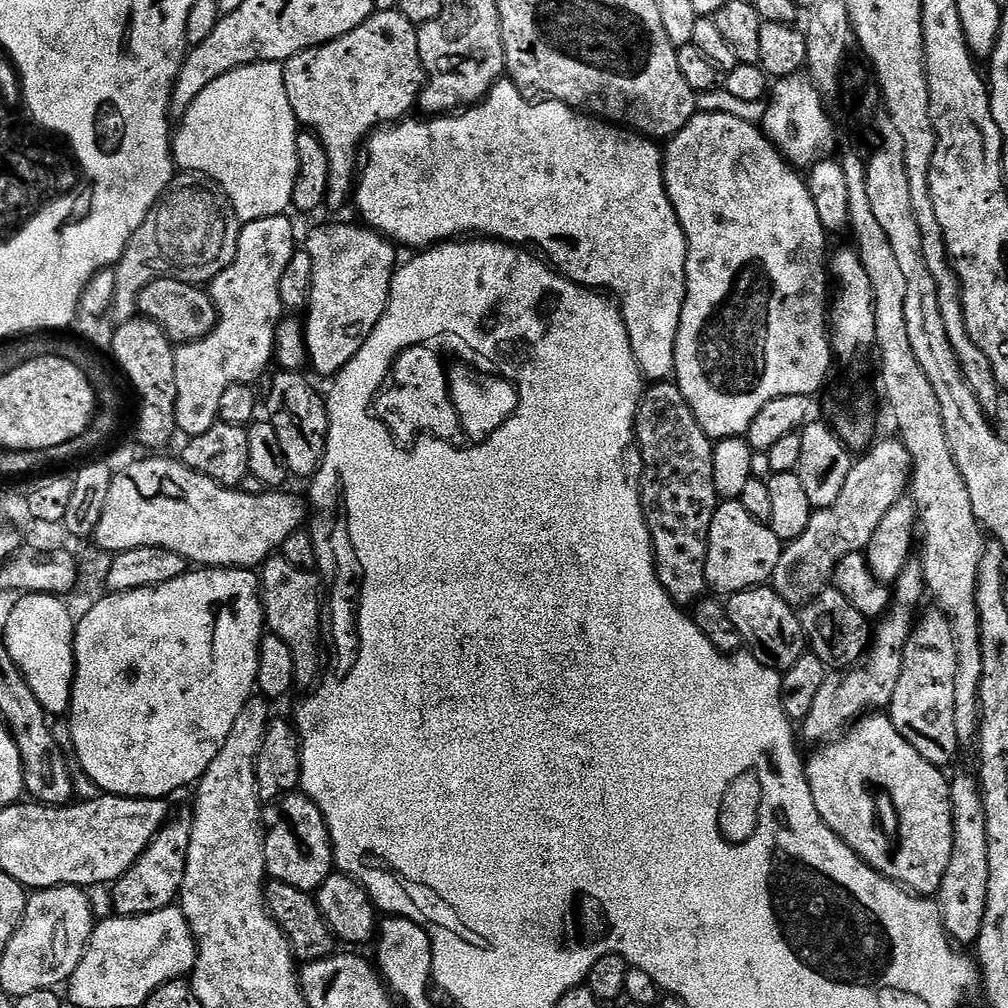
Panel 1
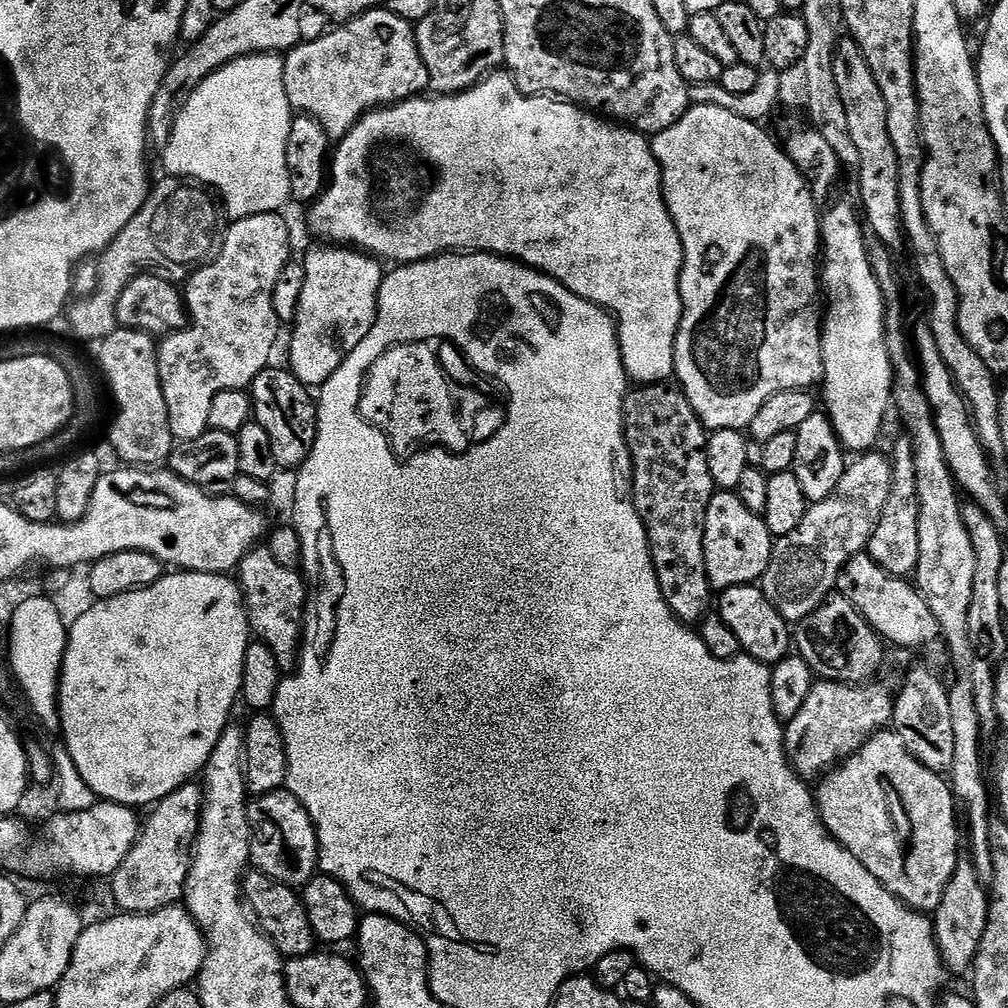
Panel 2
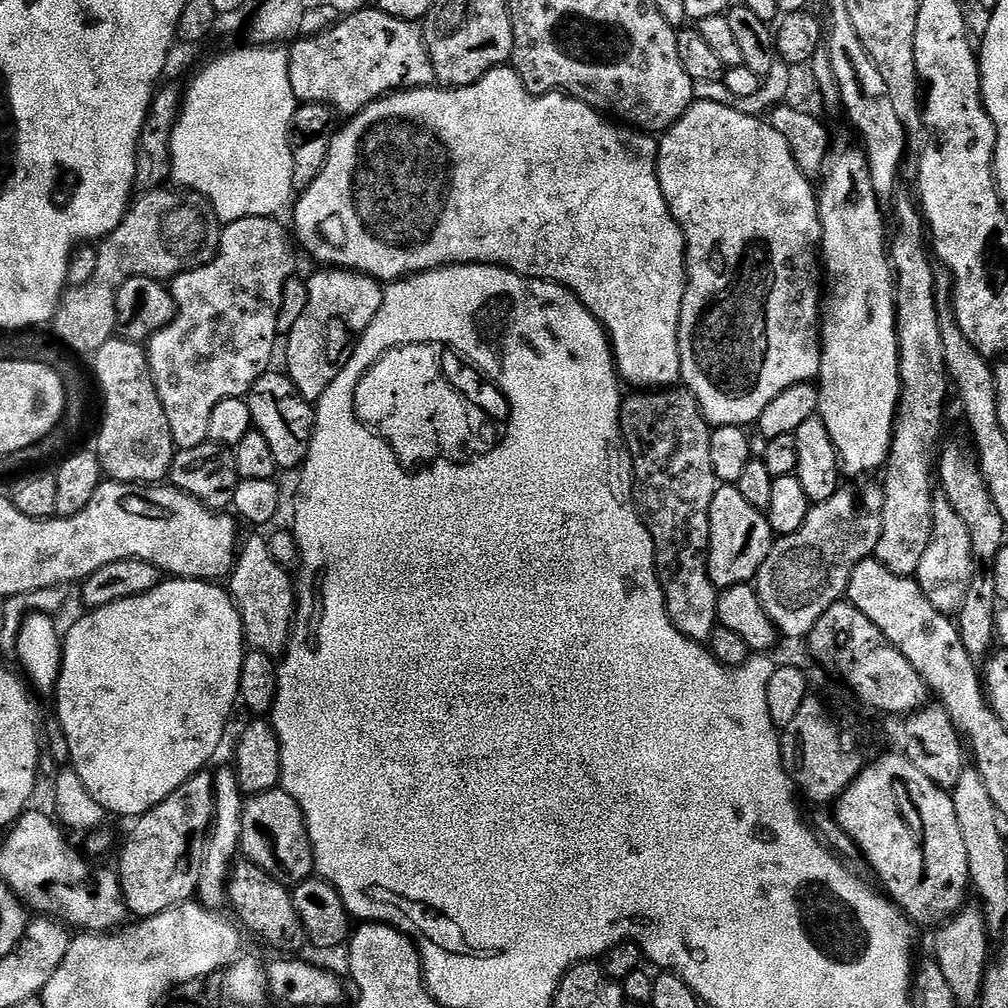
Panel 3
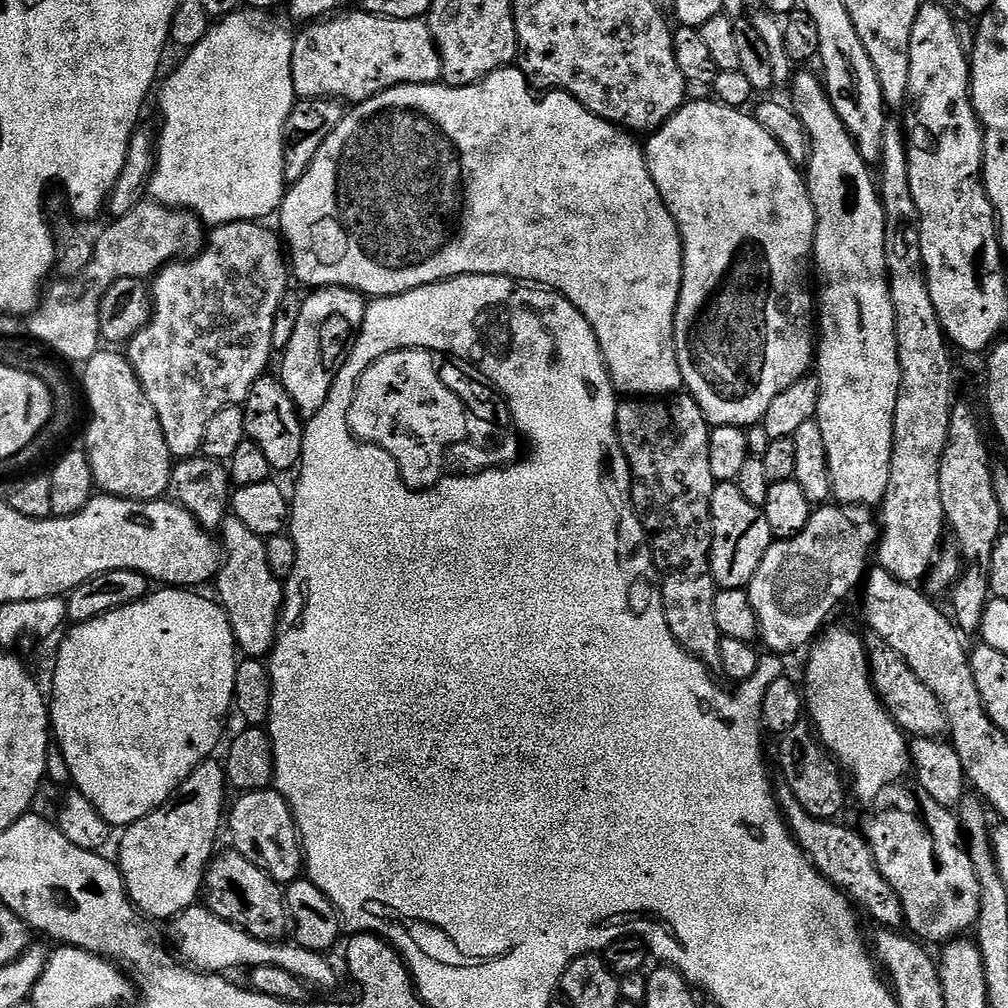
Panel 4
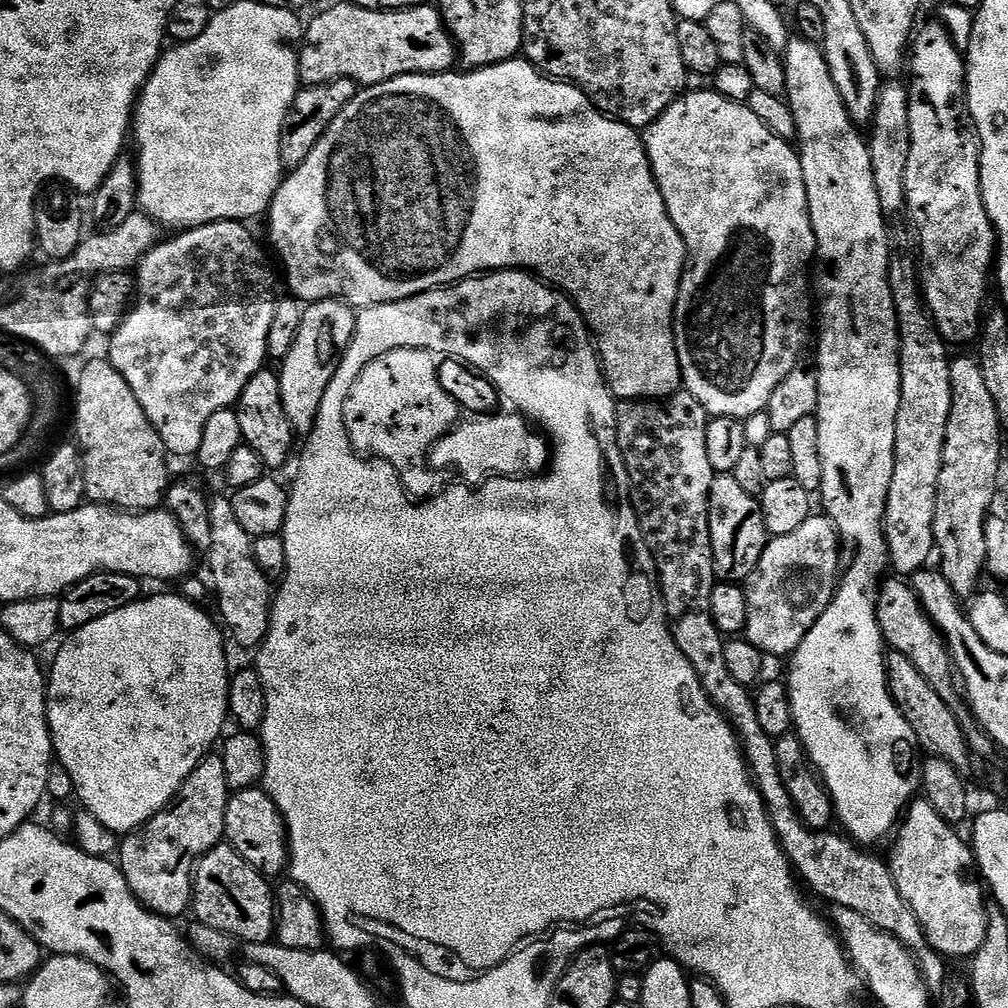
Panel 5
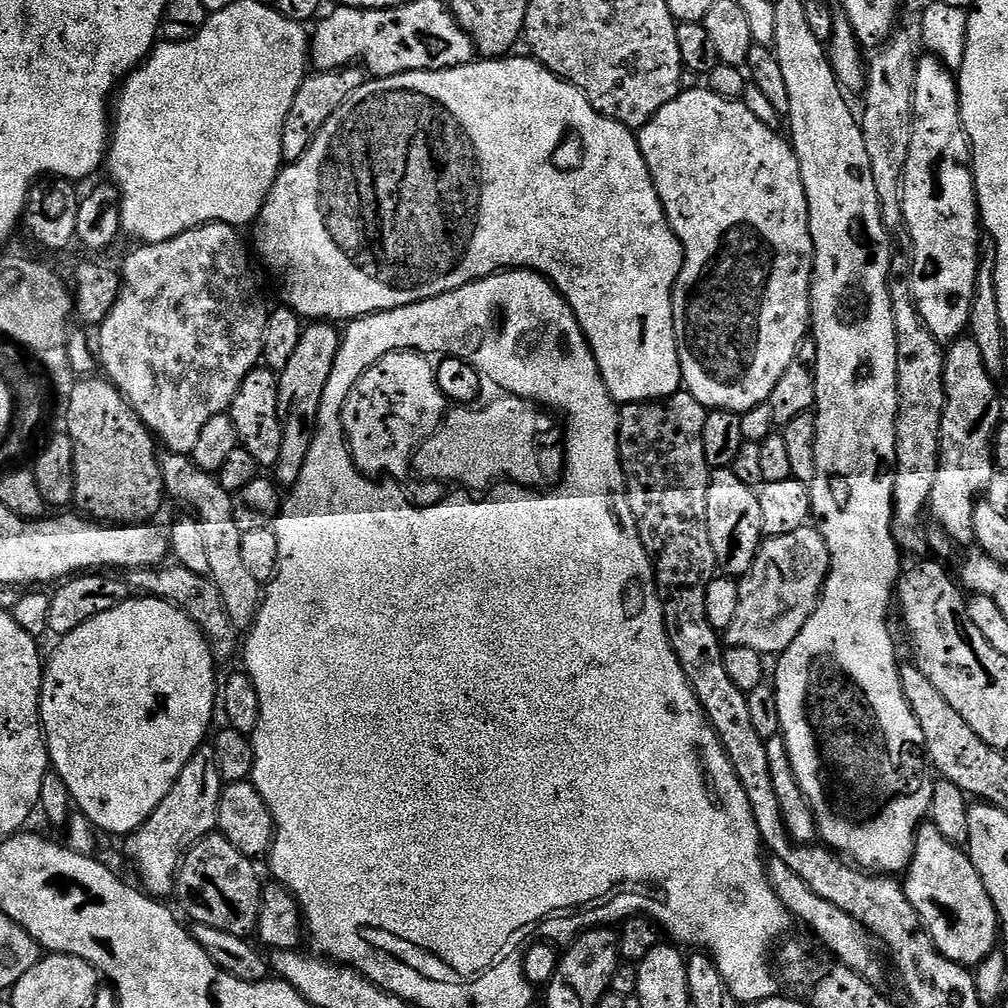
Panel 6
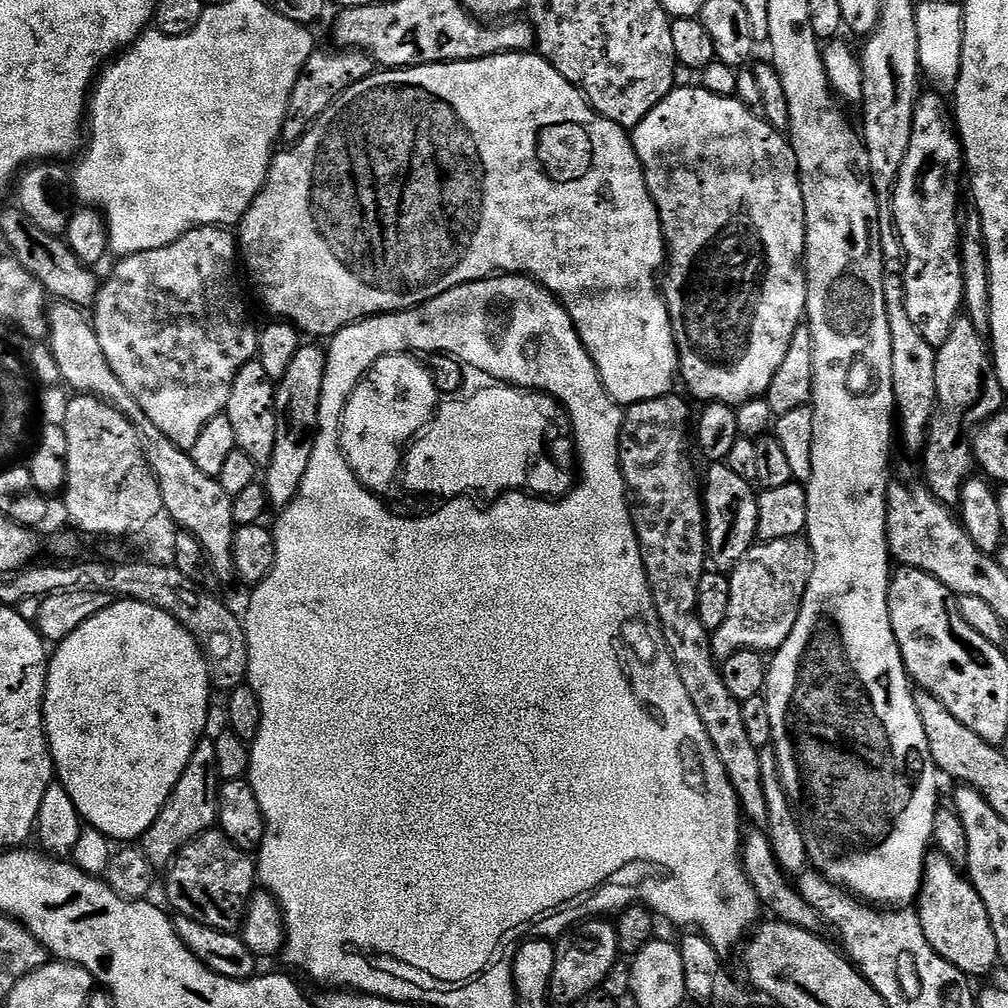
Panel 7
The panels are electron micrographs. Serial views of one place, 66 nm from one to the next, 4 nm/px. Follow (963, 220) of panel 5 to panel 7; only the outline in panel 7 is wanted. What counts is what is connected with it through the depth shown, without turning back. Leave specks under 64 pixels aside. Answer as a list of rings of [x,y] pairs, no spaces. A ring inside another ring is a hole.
[[[928,90],[916,101],[916,108],[913,111],[913,132],[910,138],[909,150],[906,153],[905,162],[902,164],[901,172],[898,174],[896,186],[892,191],[892,212],[890,215],[891,223],[894,225],[897,236],[900,237],[900,245],[904,247],[905,268],[904,268],[904,301],[906,302],[906,314],[910,314],[910,322],[918,326],[922,338],[930,342],[932,348],[938,349],[946,338],[950,338],[950,330],[954,326],[957,316],[961,315],[964,307],[964,283],[962,282],[962,262],[960,261],[960,225],[961,221],[956,220],[956,211],[960,208],[960,192],[956,189],[956,184],[951,180],[951,176],[961,175],[962,172],[962,145],[958,139],[958,133],[954,127],[953,121],[944,113],[943,95],[935,91]]]

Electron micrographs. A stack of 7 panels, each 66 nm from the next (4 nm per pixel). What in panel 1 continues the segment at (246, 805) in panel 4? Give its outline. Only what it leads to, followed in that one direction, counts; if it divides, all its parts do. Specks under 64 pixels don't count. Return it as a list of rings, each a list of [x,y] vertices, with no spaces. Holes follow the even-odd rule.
[[[289,794],[279,797],[263,809],[262,823],[264,825],[264,857],[268,867],[268,876],[272,880],[280,880],[303,892],[316,893],[322,886],[322,882],[326,882],[326,878],[334,871],[332,839],[326,822],[322,818],[322,810],[318,810],[318,806],[314,806],[314,802],[308,796]]]

